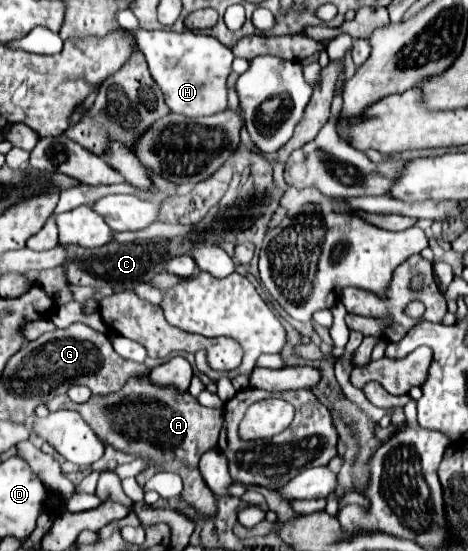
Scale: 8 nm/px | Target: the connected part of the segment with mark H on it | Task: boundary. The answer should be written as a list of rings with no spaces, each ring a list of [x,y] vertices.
[[[142,30],[142,32],[144,34],[140,34],[140,36],[136,32],[138,48],[146,56],[150,74],[156,80],[156,84],[160,86],[160,90],[164,94],[164,100],[166,100],[166,104],[172,112],[188,116],[188,118],[200,118],[200,116],[218,114],[218,112],[228,108],[226,80],[232,72],[232,60],[234,60],[234,54],[232,54],[230,48],[226,48],[224,44],[220,44],[216,38],[212,38],[208,34],[200,34],[200,32],[192,32],[192,30],[186,30],[186,32],[180,32],[180,34],[166,32],[166,30],[156,30],[154,34],[150,34],[152,40],[150,40],[150,36],[146,40],[146,30]]]

